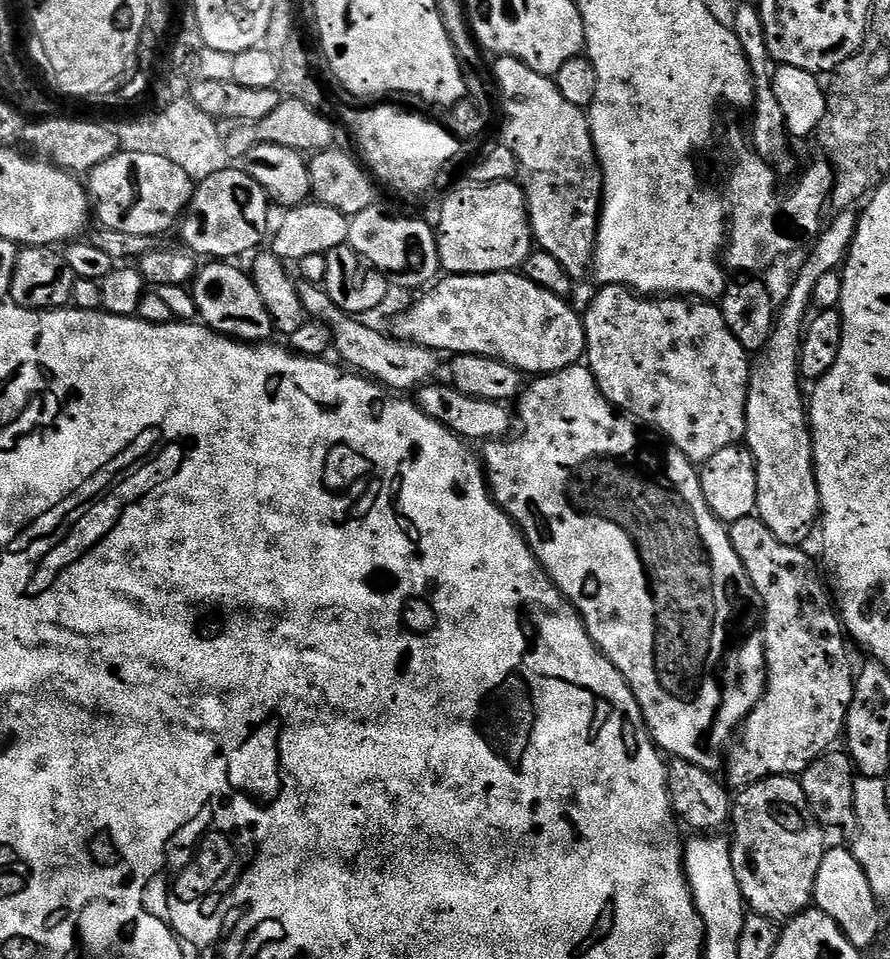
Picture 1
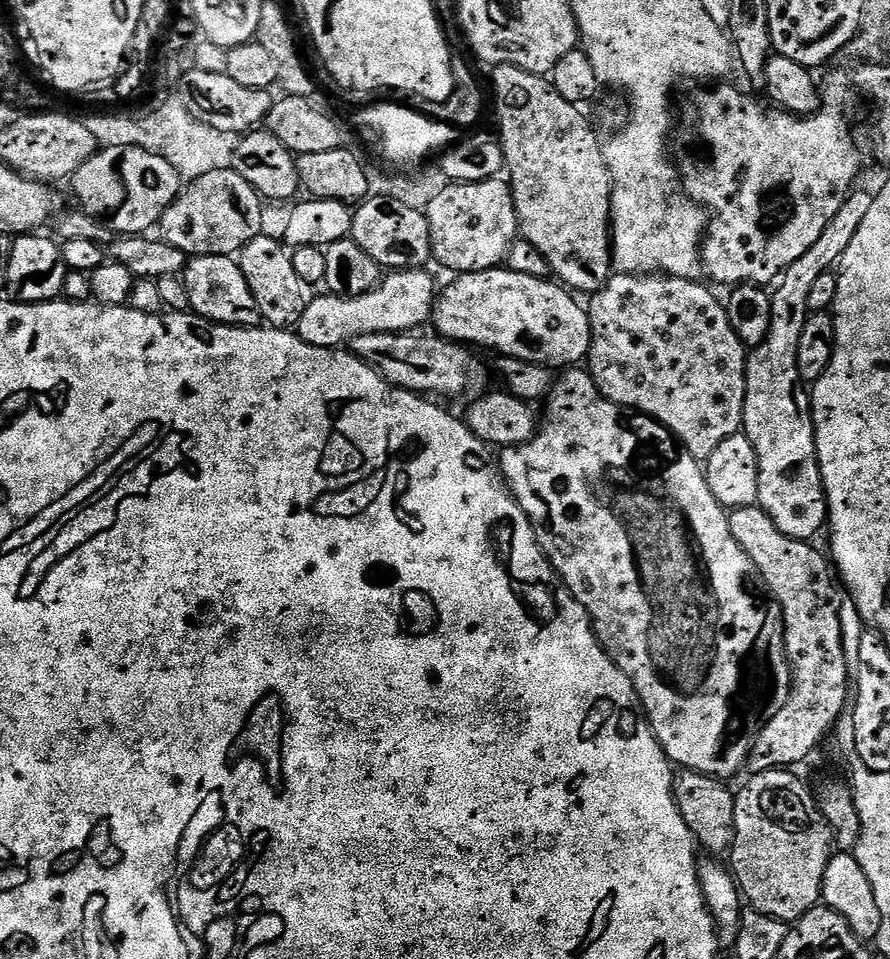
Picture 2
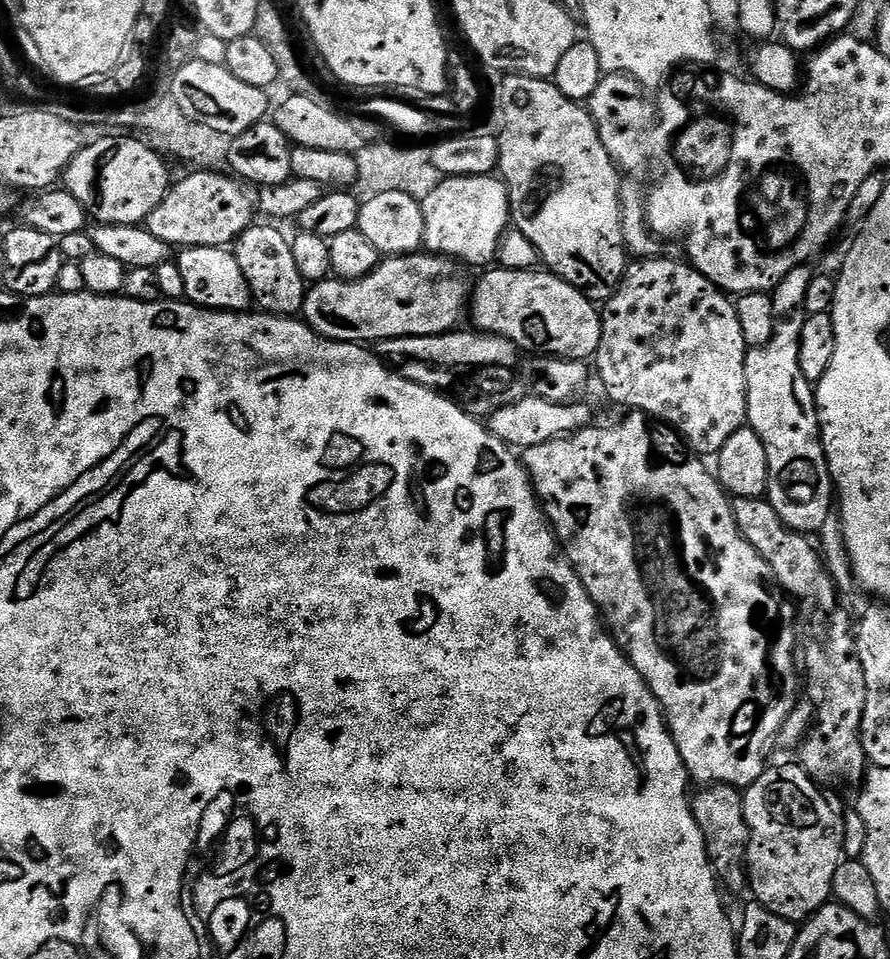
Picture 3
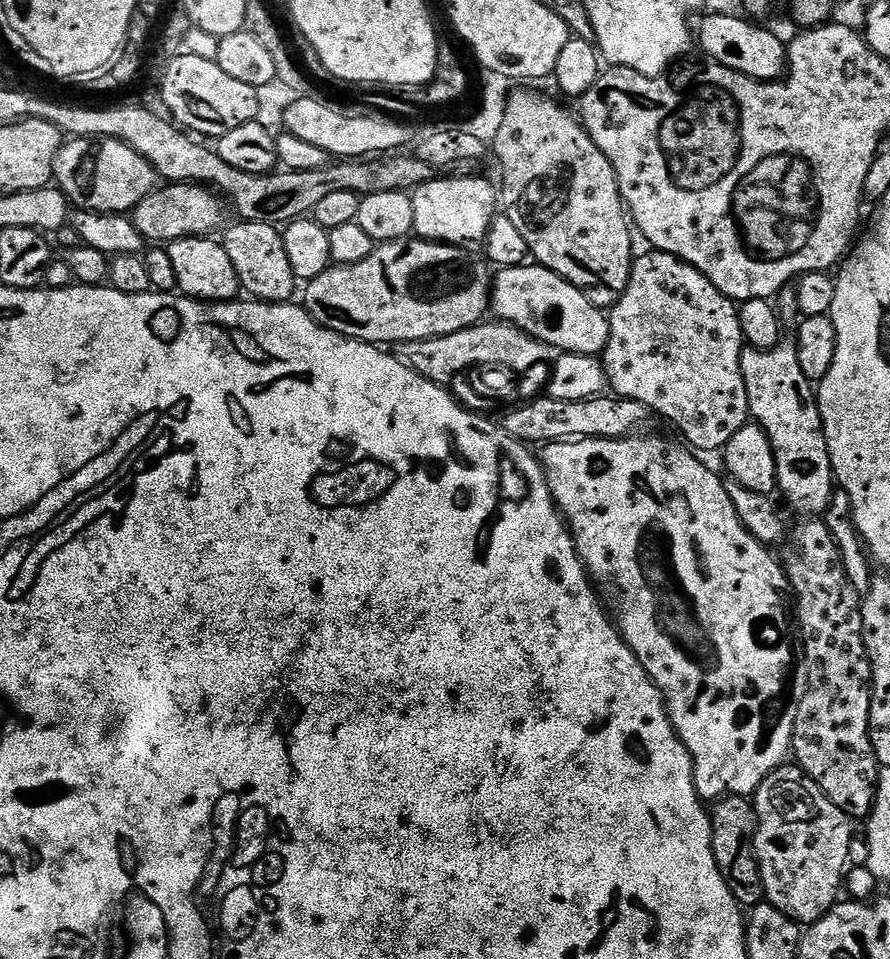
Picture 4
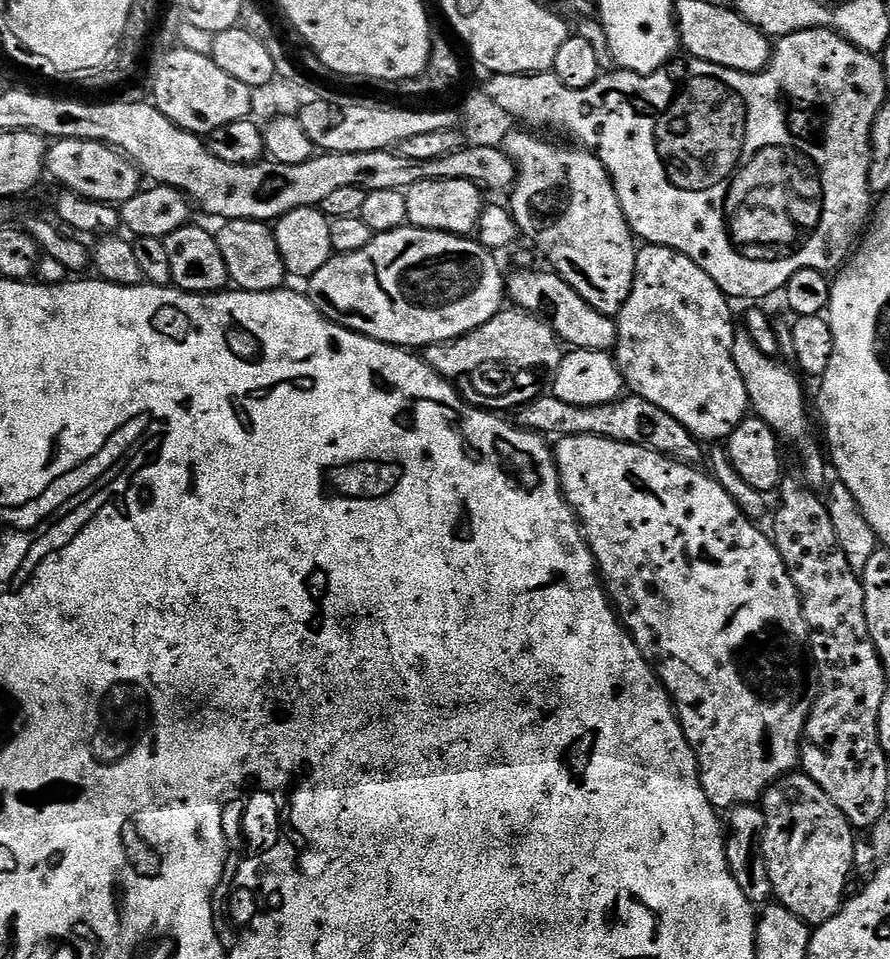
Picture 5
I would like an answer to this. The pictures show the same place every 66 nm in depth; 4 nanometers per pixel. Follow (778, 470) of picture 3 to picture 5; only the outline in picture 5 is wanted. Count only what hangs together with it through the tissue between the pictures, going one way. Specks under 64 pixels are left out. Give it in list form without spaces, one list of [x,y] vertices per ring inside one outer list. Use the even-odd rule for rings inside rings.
[[[747,330],[737,331],[734,338],[734,362],[738,366],[738,374],[742,374],[742,382],[746,382],[751,411],[761,420],[765,420],[785,445],[797,444],[800,447],[800,456],[804,459],[804,469],[802,469],[804,479],[809,485],[820,486],[824,480],[826,456],[821,445],[819,448],[808,437],[812,432],[812,424],[808,421],[808,400],[804,397],[803,382],[805,381],[776,356],[762,354],[762,350],[758,350],[758,346],[752,341],[752,336]]]

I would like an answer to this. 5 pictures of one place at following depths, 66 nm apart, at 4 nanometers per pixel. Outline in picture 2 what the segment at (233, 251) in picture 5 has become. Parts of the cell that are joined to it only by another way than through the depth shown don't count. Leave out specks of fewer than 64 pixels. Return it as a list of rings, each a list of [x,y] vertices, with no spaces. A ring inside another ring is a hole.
[[[263,234],[253,241],[249,242],[238,253],[238,263],[242,274],[246,278],[246,286],[250,286],[250,294],[254,294],[254,302],[258,302],[258,310],[260,311],[261,321],[265,325],[274,328],[295,329],[298,322],[302,322],[302,314],[306,314],[306,306],[312,301],[313,293],[310,291],[310,285],[298,276],[294,270],[294,262],[292,261],[293,253],[290,251],[289,245],[283,239]]]

